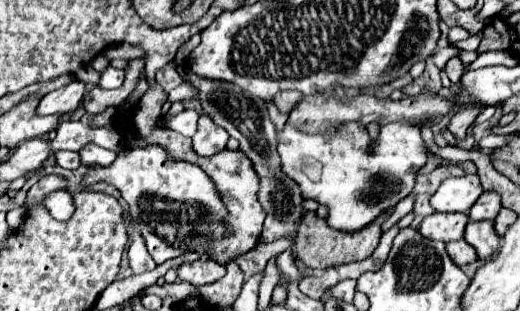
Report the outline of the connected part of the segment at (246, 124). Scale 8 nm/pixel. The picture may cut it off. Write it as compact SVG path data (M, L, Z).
M180 67L180 73L186 81L190 81L198 89L198 101L200 101L204 113L210 115L216 125L224 127L230 137L240 141L240 149L252 159L254 169L260 175L260 203L266 211L262 241L272 243L280 237L290 237L294 241L296 227L298 227L296 221L304 215L304 211L300 207L302 195L298 191L298 185L292 179L288 179L286 175L282 175L282 169L278 167L278 153L274 151L276 127L268 117L264 101L260 97L254 97L254 95L242 91L234 83L222 83L222 81L206 79L206 77L200 77L200 75L186 71L182 67Z

